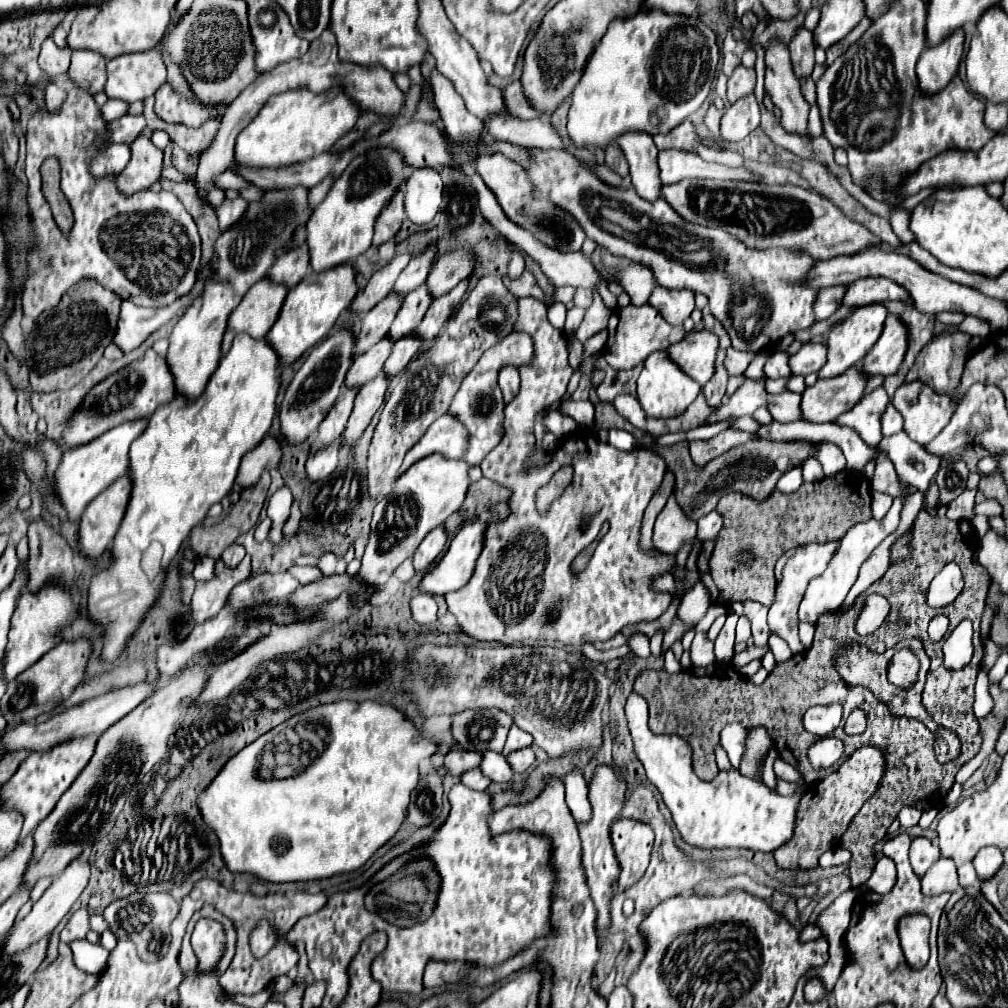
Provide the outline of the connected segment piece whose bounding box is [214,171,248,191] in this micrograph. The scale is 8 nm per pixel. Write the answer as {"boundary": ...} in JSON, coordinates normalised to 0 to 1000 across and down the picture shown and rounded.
{"boundary":[[[230,170],[216,174],[212,180],[216,180],[216,188],[234,188],[236,189],[246,184],[246,180],[238,180],[238,176],[234,176]]]}

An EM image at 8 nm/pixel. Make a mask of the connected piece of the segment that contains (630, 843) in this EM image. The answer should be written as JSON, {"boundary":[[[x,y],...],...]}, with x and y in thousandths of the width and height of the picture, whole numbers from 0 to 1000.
{"boundary":[[[615,813],[615,814],[609,814],[605,822],[605,832],[607,832],[609,848],[615,858],[611,886],[617,886],[639,868],[645,854],[649,826],[643,818],[635,814]]]}

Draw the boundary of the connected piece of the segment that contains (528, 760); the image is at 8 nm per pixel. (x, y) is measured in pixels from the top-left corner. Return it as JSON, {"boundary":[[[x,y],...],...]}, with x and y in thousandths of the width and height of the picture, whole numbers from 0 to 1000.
{"boundary":[[[528,741],[516,743],[516,747],[506,747],[502,755],[508,759],[510,767],[522,767],[530,757],[530,745],[528,745]]]}

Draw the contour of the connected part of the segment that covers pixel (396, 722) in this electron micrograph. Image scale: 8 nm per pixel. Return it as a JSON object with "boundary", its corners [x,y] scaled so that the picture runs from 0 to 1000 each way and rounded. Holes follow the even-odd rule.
{"boundary":[[[333,695],[333,697],[325,697],[325,699],[315,699],[315,701],[310,701],[310,703],[302,705],[302,707],[296,707],[296,709],[288,711],[280,719],[268,723],[266,727],[256,731],[252,737],[242,741],[236,749],[232,749],[220,761],[220,765],[214,769],[214,773],[206,779],[206,783],[198,789],[196,801],[198,801],[198,807],[200,807],[202,814],[206,818],[210,818],[210,822],[214,824],[214,828],[218,832],[220,850],[222,850],[226,862],[232,864],[232,866],[242,866],[244,864],[244,866],[254,868],[256,872],[262,872],[262,874],[268,874],[268,876],[308,874],[308,872],[329,870],[329,868],[335,868],[335,866],[345,866],[345,864],[357,862],[379,838],[383,838],[393,828],[393,824],[397,822],[397,818],[403,813],[407,787],[415,779],[417,755],[429,751],[433,747],[433,739],[435,737],[419,731],[419,727],[411,721],[411,717],[397,703],[393,703],[393,701],[385,699],[385,697],[375,697],[375,695],[359,695],[359,697],[355,697],[355,695]],[[278,731],[282,731],[282,735],[294,735],[294,743],[298,743],[298,747],[310,747],[310,755],[306,755],[306,759],[302,759],[302,763],[298,763],[298,767],[292,767],[290,771],[266,771],[266,775],[262,775],[262,771],[258,771],[258,747],[262,747],[262,743],[266,743],[266,739],[270,739],[270,735],[278,735]]]}

